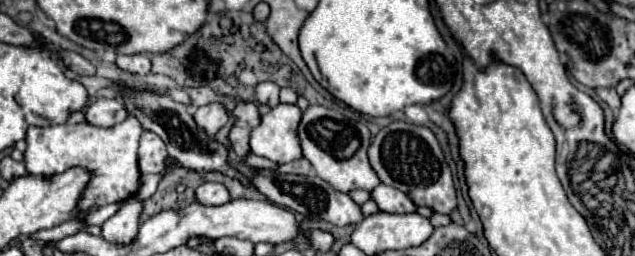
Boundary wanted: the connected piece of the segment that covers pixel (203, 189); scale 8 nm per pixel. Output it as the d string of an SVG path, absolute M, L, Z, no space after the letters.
M202 182L194 190L194 194L196 194L196 202L206 204L206 206L220 206L220 204L226 204L230 200L228 190L216 182Z

